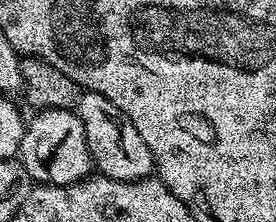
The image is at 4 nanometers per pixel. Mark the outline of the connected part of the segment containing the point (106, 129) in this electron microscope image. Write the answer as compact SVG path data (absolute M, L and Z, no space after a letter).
M91 91L81 92L80 103L74 112L82 119L82 127L86 131L86 143L90 147L93 166L103 176L119 181L142 181L153 176L154 166L150 147L142 143L142 135L138 135L138 127L130 123L130 119L106 95Z

